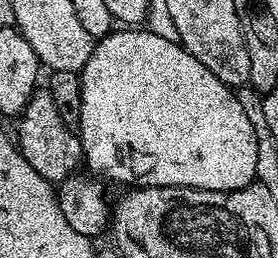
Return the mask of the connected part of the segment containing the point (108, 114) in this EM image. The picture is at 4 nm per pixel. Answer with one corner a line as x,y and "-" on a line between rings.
118,29
112,30
92,46
89,61
85,61
83,70
79,75
79,88
81,89
81,117
77,134
82,158
85,160
86,170
99,167
99,171
107,171
111,175
111,143
119,143
119,139
131,139
131,179
135,179
132,188
145,187
196,187
206,191
236,191
256,182
255,170
259,167
259,139
255,136
255,127
247,116
245,108
239,104
234,90
226,87
197,57
193,57
183,48
183,44
161,37
150,29

